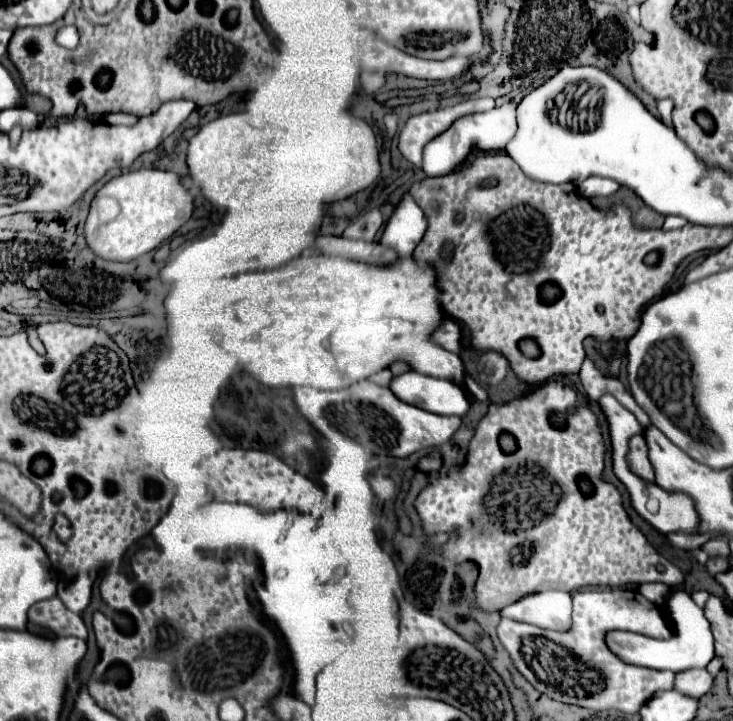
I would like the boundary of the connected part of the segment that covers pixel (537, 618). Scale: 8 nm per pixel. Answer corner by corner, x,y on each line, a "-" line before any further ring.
546,590
524,596
500,610
504,618
534,624
538,628
564,632
572,628
572,596
564,590

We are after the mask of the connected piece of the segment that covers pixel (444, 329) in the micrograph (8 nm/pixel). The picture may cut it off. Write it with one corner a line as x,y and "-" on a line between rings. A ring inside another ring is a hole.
444,318
442,324
434,330
432,342
442,346
444,350
458,352
460,350
460,328
452,318

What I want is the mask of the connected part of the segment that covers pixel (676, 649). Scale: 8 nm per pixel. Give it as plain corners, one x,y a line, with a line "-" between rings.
684,590
672,592
668,598
668,612
670,620
674,624
674,636
668,640
654,640
640,634
628,634
622,630
612,630
606,636
606,646
624,662
646,666
654,670
670,670
670,672
682,672
690,668
706,668
708,662
714,658
714,640
710,632
710,624
702,612
700,606
692,602
692,598

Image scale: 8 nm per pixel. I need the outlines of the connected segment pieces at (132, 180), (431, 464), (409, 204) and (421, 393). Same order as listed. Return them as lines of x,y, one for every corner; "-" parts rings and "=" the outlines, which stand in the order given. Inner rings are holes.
136,170
112,178
96,192
84,224
84,238
98,258
130,262
158,248
190,218
190,214
192,198
174,172
-
110,200
114,200
118,208
114,202
110,206
=
422,456
420,460
418,460
418,470
422,470
422,472
426,472
426,474
430,474
430,472
434,472
436,468
440,468
442,466
442,458
432,458
432,456
=
406,192
398,202
398,206
394,208
390,220
386,222
380,242
382,246
396,250
400,258
406,258
420,244
420,238
424,236
426,228
428,222
424,218
424,212
420,210
420,206
416,206
414,198
=
404,372
400,376
392,376
388,386
396,398
420,406
432,414
446,414
446,416
464,416
468,412
470,402
460,386
442,378
430,378
420,372

